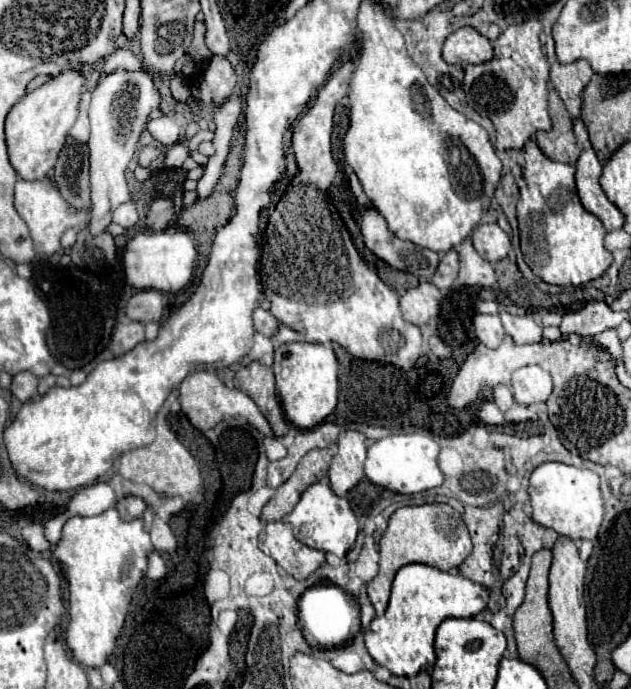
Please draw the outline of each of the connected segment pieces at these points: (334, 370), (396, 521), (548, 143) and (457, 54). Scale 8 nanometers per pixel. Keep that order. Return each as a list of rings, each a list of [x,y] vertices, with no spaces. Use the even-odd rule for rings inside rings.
[[[285,343],[275,349],[273,369],[283,411],[295,427],[311,429],[319,425],[337,407],[339,363],[333,349],[321,343]]]
[[[439,503],[431,505],[419,505],[419,507],[399,507],[391,517],[389,525],[379,541],[379,573],[375,579],[367,583],[367,595],[377,611],[377,615],[383,615],[389,603],[389,593],[391,593],[391,583],[395,573],[409,563],[425,563],[431,567],[437,567],[441,571],[451,571],[457,569],[467,555],[471,553],[471,537],[461,521],[461,515],[453,511],[451,507],[443,507]]]
[[[555,89],[549,91],[549,115],[553,121],[553,129],[537,133],[539,149],[553,161],[561,161],[569,165],[577,163],[581,149],[575,145],[573,121]]]
[[[461,27],[447,37],[443,45],[443,59],[451,65],[483,63],[493,59],[493,47],[491,41],[473,27]]]

